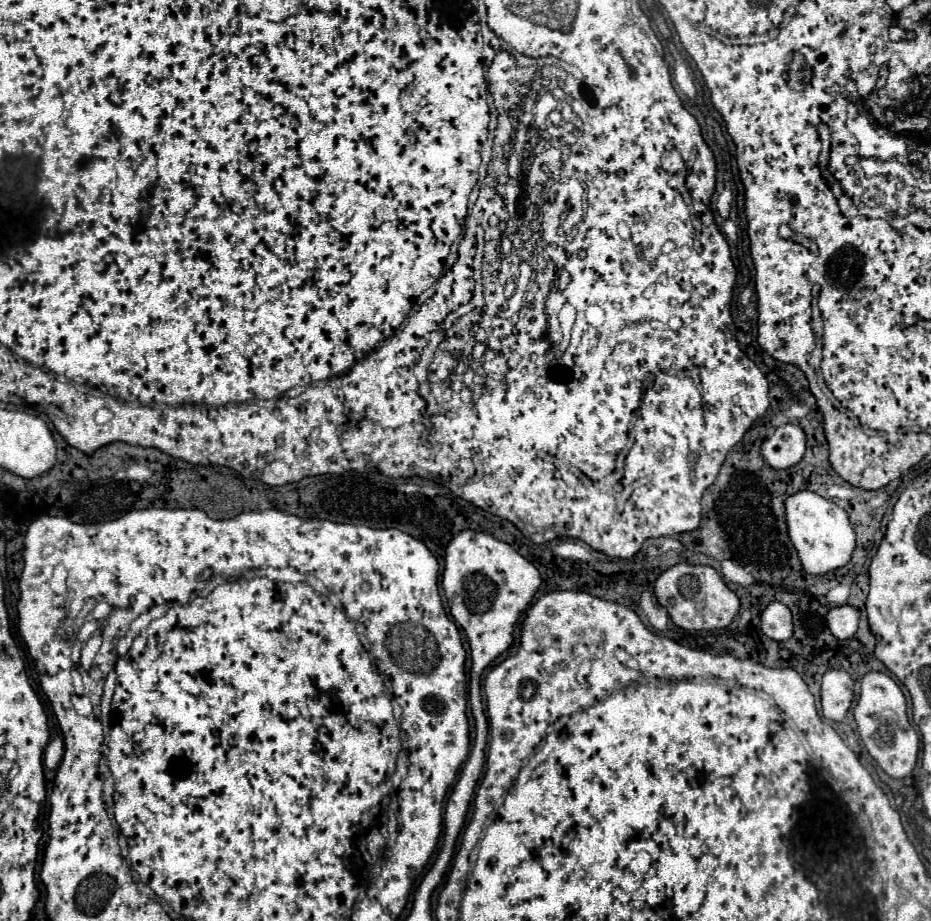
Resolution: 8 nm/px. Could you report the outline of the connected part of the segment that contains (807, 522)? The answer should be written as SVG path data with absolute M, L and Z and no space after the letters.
M811 490L793 494L785 502L785 506L787 506L789 536L805 572L825 574L829 570L845 566L851 560L851 554L855 550L855 532L843 508L839 508L833 500L823 498Z

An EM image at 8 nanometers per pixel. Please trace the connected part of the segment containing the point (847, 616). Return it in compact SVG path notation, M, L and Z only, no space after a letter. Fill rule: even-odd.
M847 604L835 606L827 614L827 624L835 638L847 640L857 632L857 610Z

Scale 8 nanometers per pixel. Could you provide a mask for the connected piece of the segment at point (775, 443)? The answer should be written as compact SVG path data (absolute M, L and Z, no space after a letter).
M797 424L779 426L761 444L763 462L775 470L787 470L795 466L803 456L804 431Z

